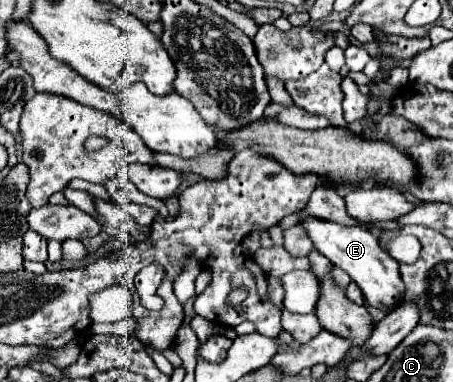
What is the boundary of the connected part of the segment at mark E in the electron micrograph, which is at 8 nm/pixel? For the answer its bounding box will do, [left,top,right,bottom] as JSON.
[299,216,403,308]

